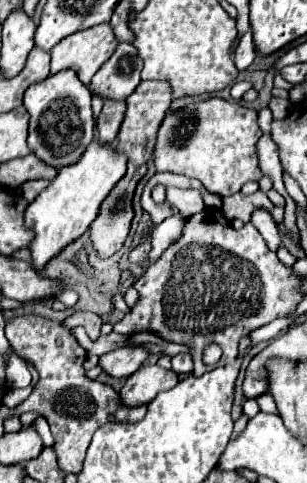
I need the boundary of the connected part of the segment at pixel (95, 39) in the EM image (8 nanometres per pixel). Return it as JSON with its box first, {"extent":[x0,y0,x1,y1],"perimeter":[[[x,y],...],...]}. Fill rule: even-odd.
{"extent":[51,22,119,84],"perimeter":[[[109,22],[67,36],[51,50],[51,74],[73,68],[83,84],[89,84],[93,74],[111,58],[119,40]]]}

